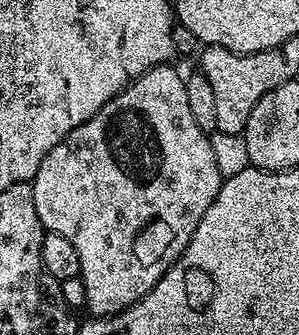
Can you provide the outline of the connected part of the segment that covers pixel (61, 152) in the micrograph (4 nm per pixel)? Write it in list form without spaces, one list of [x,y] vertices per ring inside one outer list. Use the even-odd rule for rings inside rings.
[[[170,63],[159,64],[156,68],[150,68],[145,74],[141,74],[136,80],[131,81],[123,91],[118,92],[112,100],[105,102],[89,122],[77,126],[41,162],[34,180],[30,181],[33,190],[33,206],[37,210],[39,223],[47,232],[65,234],[69,242],[73,242],[73,250],[77,250],[79,259],[78,279],[83,280],[83,296],[87,299],[87,308],[92,317],[117,316],[129,306],[137,303],[142,296],[149,294],[157,282],[177,262],[177,258],[189,246],[193,234],[197,230],[197,222],[205,218],[205,210],[213,206],[213,198],[217,198],[217,190],[221,190],[224,176],[218,168],[217,157],[213,154],[213,147],[210,146],[210,135],[197,126],[192,111],[189,110],[188,95],[186,93],[186,82],[182,75]]]

